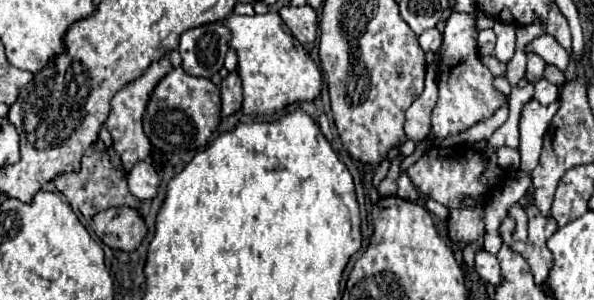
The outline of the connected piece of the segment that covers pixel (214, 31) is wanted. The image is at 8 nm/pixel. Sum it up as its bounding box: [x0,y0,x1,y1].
[180,23,230,79]

